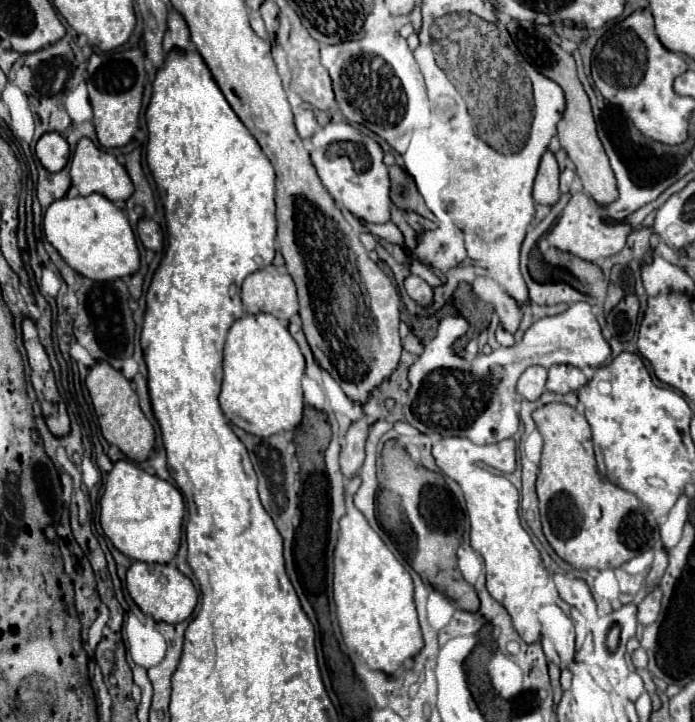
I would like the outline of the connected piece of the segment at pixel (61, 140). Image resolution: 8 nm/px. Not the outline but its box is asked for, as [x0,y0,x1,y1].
[35,133,69,173]

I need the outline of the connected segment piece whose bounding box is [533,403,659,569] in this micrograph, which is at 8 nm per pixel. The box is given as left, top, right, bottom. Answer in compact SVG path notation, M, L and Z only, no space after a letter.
M549 403L539 407L533 413L533 419L545 441L537 475L543 533L563 561L567 561L575 569L615 569L659 543L659 525L647 505L643 505L633 493L611 485L605 477L599 475L591 445L591 429L587 425L587 419L575 407L565 403Z

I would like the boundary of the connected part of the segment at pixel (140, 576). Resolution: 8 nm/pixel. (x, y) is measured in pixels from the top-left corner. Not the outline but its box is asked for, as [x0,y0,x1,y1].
[127,561,197,623]

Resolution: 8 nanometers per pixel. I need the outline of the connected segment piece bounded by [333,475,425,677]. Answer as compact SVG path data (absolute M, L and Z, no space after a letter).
M357 475L347 483L347 515L341 519L341 535L335 547L333 599L337 621L345 645L361 655L369 669L395 677L397 669L407 659L417 657L425 645L413 603L413 579L353 505L351 497L359 485Z

